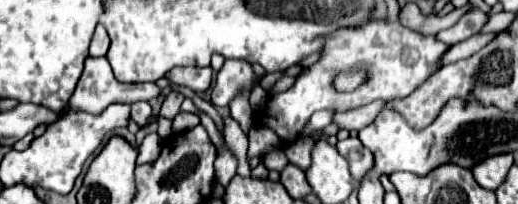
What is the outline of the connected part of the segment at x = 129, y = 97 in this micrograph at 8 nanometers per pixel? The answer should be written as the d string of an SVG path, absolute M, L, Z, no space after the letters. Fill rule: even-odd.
M88 57L88 61L84 61L84 71L82 77L76 85L74 95L70 97L68 105L64 107L64 113L68 113L68 109L80 109L84 113L102 113L110 103L134 103L134 101L148 101L152 97L158 97L160 89L154 83L120 83L116 81L106 57Z

